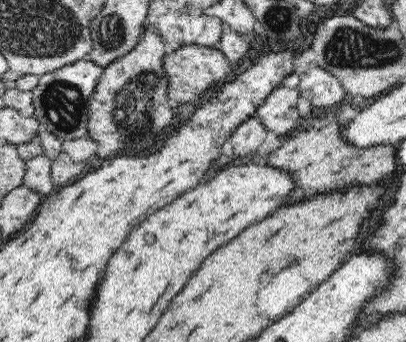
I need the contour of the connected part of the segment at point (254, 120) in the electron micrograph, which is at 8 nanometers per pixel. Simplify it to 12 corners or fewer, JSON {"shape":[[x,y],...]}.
{"shape":[[254,115],[234,129],[235,154],[255,152],[267,132]]}

